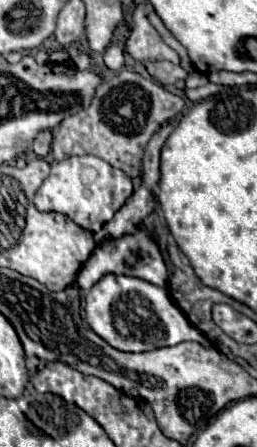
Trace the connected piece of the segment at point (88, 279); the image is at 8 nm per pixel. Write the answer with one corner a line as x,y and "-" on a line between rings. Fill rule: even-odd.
139,229
133,235
125,235
121,239
115,241
107,241
103,245
97,245
95,251
91,253
91,257
85,261
85,265
81,267
81,273
77,275
77,283
81,289
89,291
101,277
105,277
107,273
115,273
115,275
131,275
131,277
139,277
145,279
153,285
165,287
167,285
167,267
165,261
161,257
161,251
157,247
157,243
143,231

